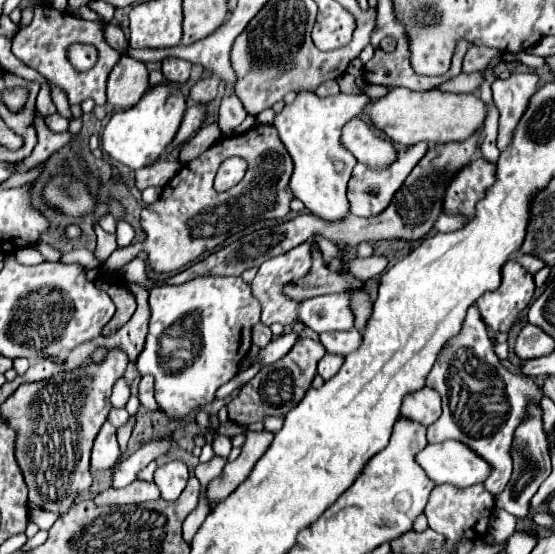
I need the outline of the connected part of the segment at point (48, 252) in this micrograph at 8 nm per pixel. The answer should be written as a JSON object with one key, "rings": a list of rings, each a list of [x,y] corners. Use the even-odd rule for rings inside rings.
{"rings":[[[43,241],[31,243],[29,247],[35,247],[35,249],[39,249],[39,251],[41,251],[41,255],[43,255],[47,261],[59,261],[59,257],[61,257],[61,253],[59,253],[59,251],[55,251],[53,247],[49,247],[49,245],[47,245],[47,243],[43,243]]]}

